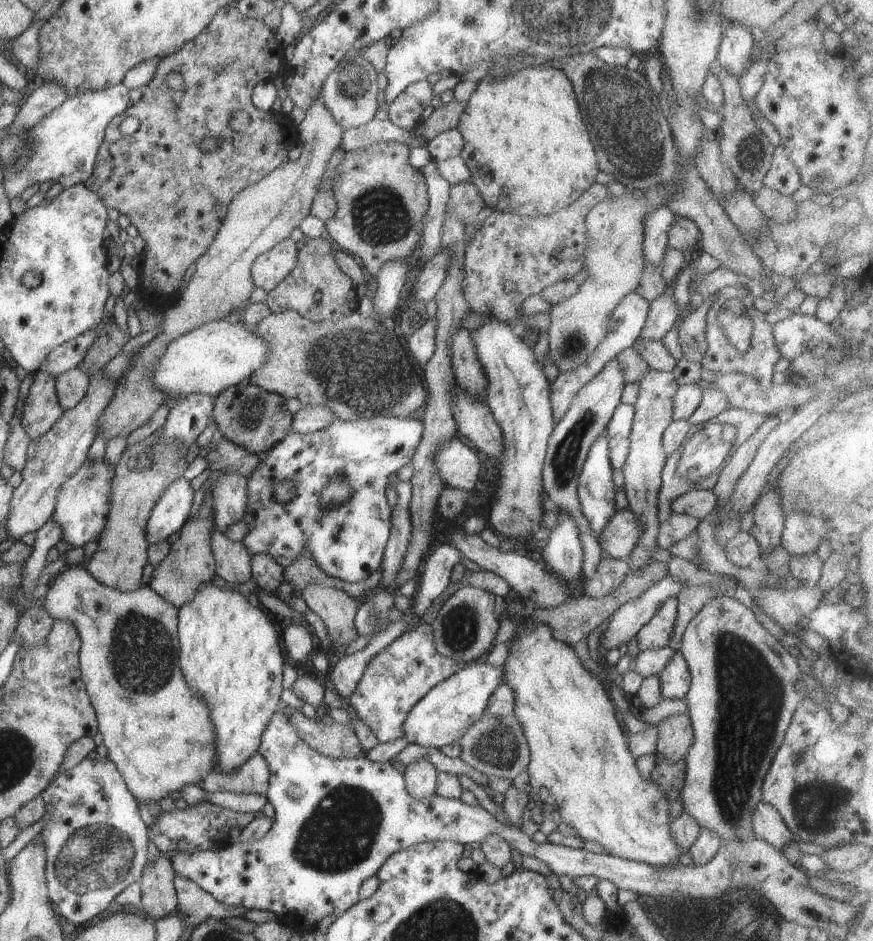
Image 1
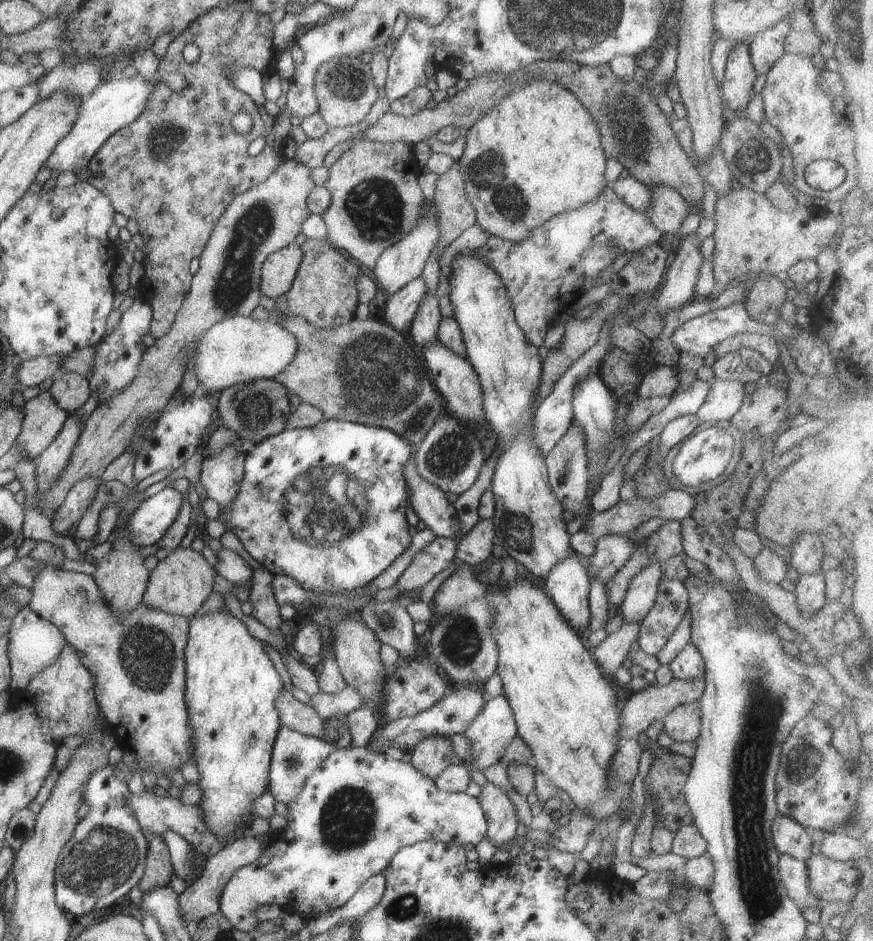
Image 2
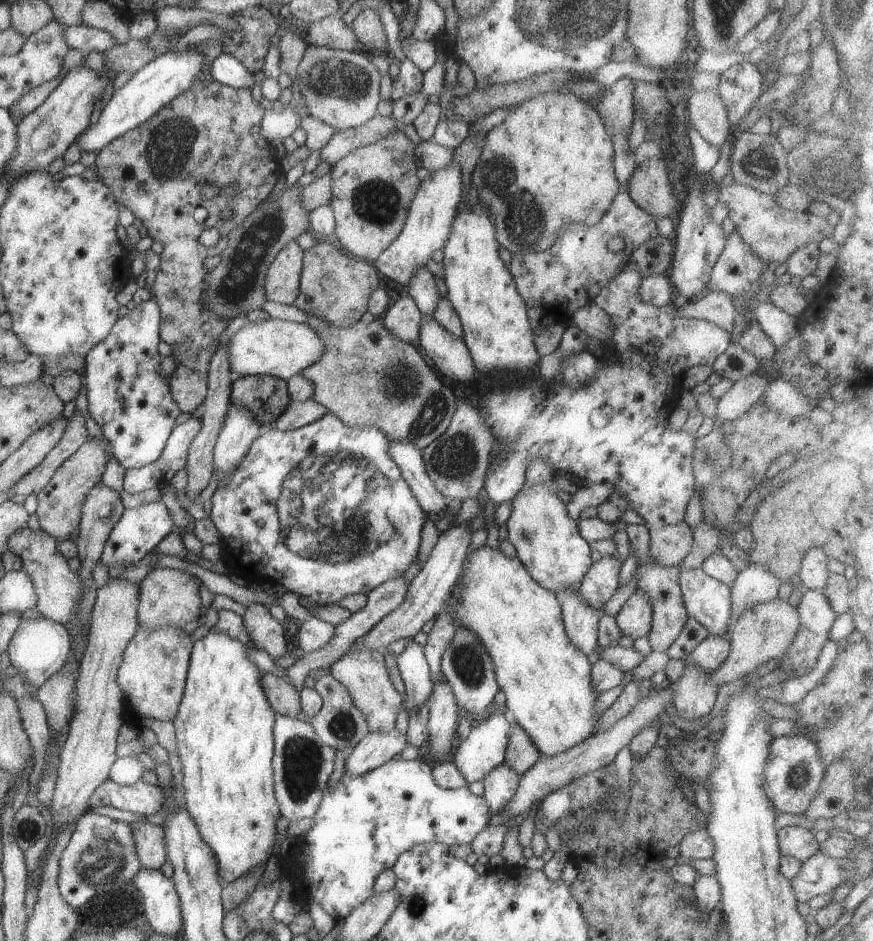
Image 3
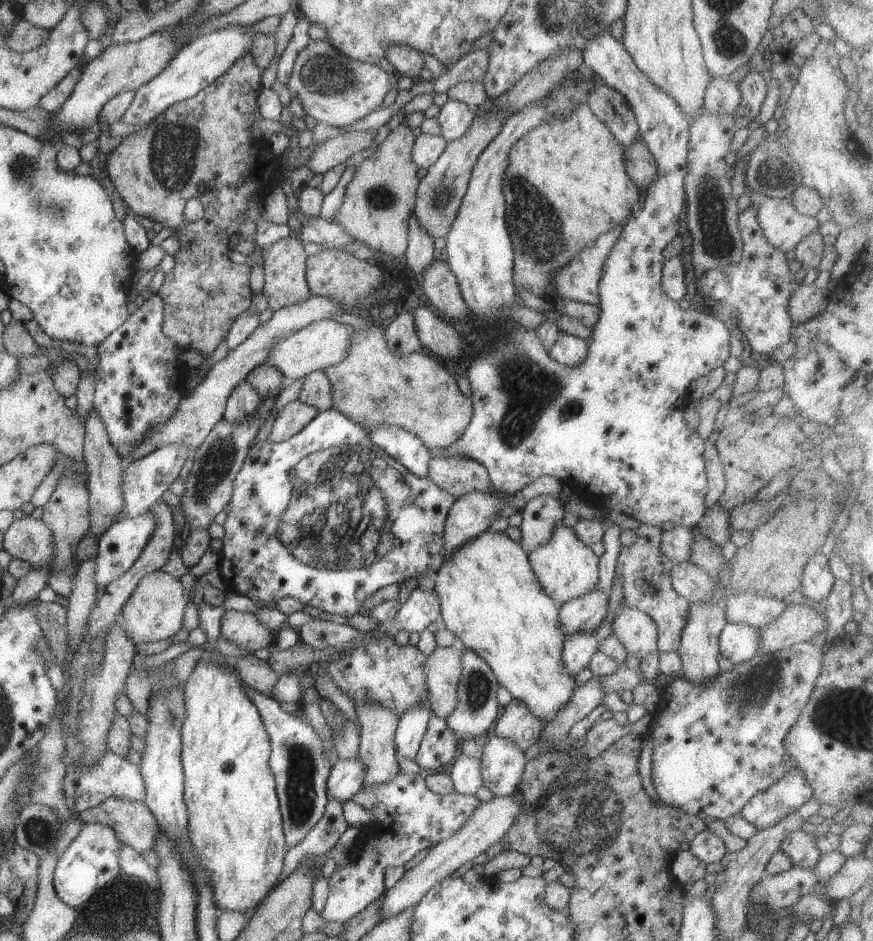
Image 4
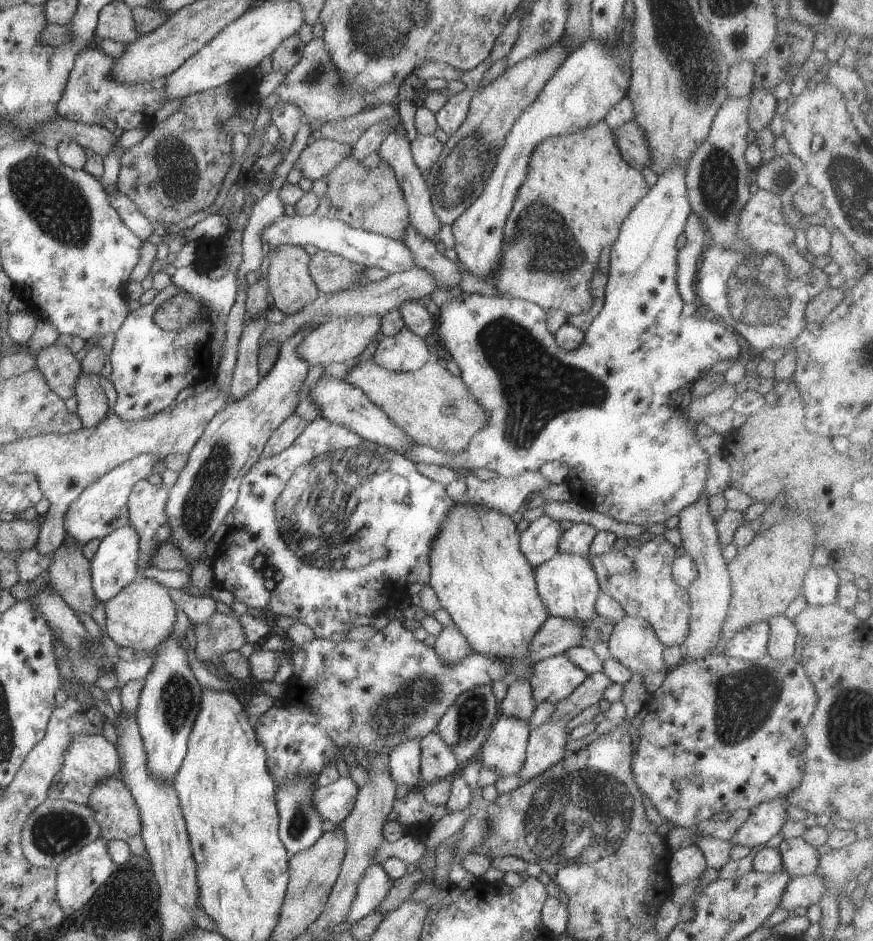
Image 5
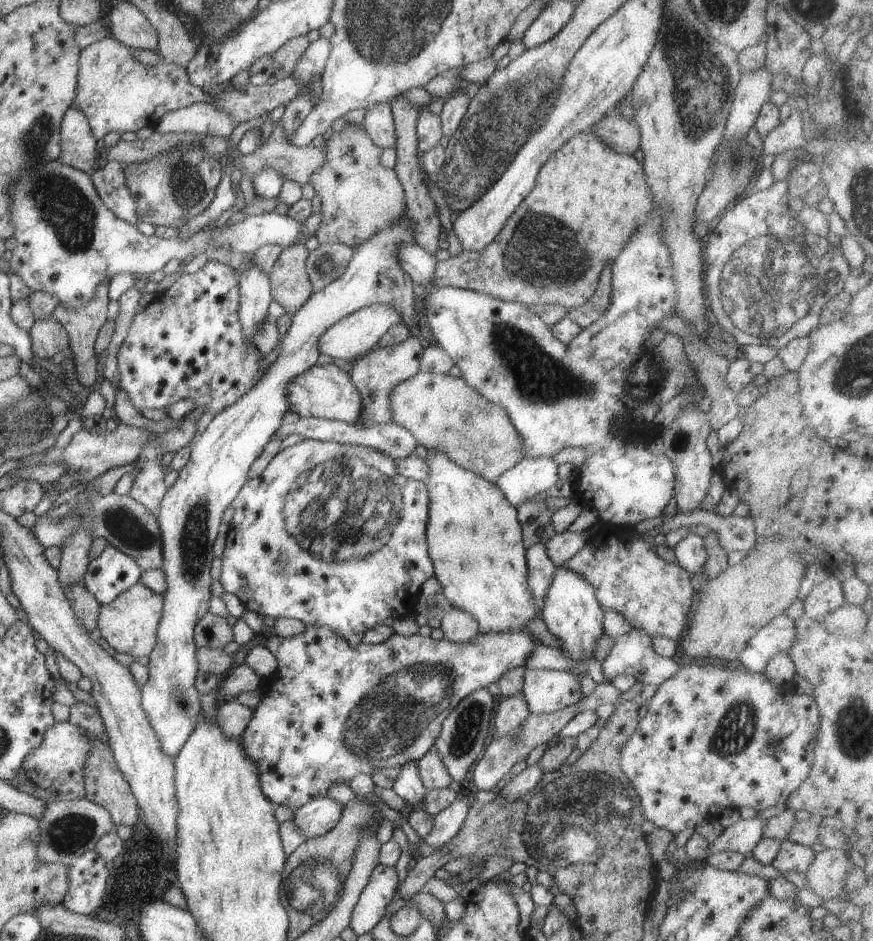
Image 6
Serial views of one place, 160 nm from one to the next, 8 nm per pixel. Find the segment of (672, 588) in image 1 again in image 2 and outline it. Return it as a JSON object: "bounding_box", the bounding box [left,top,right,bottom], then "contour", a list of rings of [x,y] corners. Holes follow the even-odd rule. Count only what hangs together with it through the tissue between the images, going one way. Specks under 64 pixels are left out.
{"bounding_box":[591,621,640,682],"contour":[[[624,621],[615,633],[608,633],[607,638],[591,650],[593,659],[602,668],[601,672],[608,682],[629,656],[630,646],[639,637],[639,630],[640,623]]]}

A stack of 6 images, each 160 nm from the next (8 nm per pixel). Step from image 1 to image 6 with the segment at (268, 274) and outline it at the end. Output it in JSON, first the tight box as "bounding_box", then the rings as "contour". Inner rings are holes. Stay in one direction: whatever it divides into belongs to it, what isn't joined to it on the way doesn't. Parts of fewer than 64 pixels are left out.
{"bounding_box":[269,243,314,315],"contour":[[[292,243],[277,258],[269,272],[273,300],[293,315],[314,292],[306,268],[309,250],[306,245]]]}

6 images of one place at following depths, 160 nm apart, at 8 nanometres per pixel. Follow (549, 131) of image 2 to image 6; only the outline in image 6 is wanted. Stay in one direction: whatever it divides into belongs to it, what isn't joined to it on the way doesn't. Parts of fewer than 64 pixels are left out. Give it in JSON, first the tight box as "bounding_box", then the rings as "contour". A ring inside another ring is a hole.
{"bounding_box":[433,130,654,310],"contour":[[[584,130],[549,156],[534,188],[510,215],[498,236],[481,251],[463,250],[461,254],[438,261],[433,283],[476,291],[527,307],[562,305],[576,310],[596,292],[603,268],[617,259],[636,229],[648,218],[654,204],[642,162],[634,155],[616,152],[594,133]]]}

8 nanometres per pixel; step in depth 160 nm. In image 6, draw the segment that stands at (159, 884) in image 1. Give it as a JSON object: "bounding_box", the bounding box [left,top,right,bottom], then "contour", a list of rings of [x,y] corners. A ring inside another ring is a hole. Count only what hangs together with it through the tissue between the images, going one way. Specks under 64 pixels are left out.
{"bounding_box":[83,733,141,827],"contour":[[[88,733],[87,736],[91,741],[91,749],[88,751],[83,770],[85,797],[90,802],[104,807],[115,825],[124,824],[133,827],[141,819],[139,806],[128,781],[117,767],[110,745],[99,739],[98,735]]]}

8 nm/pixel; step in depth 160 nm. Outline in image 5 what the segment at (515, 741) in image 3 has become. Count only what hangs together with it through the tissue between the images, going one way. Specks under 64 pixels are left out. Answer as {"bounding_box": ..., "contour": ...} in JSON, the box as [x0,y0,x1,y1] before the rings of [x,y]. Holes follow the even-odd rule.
{"bounding_box":[500,678,537,724],"contour":[[[523,678],[510,679],[507,694],[500,702],[502,715],[514,715],[529,724],[536,707],[537,704],[532,696],[529,680]]]}

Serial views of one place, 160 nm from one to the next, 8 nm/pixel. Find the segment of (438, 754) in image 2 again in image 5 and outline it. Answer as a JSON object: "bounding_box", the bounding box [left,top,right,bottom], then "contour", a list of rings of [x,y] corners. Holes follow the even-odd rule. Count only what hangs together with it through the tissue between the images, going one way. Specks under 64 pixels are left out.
{"bounding_box":[434,620,470,664],"contour":[[[444,620],[444,627],[436,638],[434,648],[438,656],[448,664],[457,663],[470,651],[466,637],[459,631],[459,628]]]}

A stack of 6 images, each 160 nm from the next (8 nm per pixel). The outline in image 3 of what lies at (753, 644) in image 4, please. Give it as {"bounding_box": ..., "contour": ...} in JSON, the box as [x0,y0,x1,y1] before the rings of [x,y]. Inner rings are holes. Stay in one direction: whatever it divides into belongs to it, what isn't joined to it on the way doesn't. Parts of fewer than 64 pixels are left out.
{"bounding_box":[685,632,731,672],"contour":[[[730,632],[725,635],[708,635],[698,644],[685,661],[694,663],[708,672],[715,671],[731,653]]]}

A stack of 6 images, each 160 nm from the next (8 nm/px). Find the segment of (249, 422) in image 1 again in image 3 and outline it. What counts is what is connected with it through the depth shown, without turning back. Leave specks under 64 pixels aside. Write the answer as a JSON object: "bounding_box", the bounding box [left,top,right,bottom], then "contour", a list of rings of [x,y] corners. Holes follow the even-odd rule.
{"bounding_box":[232,376,291,426],"contour":[[[239,376],[232,386],[232,403],[249,408],[260,426],[273,423],[291,401],[287,382],[270,376]]]}

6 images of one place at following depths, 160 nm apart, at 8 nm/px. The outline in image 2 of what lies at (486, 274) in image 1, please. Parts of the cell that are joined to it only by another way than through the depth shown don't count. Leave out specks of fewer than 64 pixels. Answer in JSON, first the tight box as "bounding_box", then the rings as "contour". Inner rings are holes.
{"bounding_box":[475,186,663,346],"contour":[[[607,186],[594,201],[580,208],[559,213],[549,221],[534,229],[531,235],[519,243],[511,243],[501,238],[490,236],[484,248],[475,251],[486,260],[504,281],[509,298],[512,299],[514,314],[517,323],[524,331],[528,342],[542,346],[546,331],[554,325],[553,319],[558,315],[561,318],[570,316],[570,304],[575,304],[584,292],[591,291],[597,285],[596,280],[600,274],[625,252],[638,251],[641,248],[659,243],[663,234],[649,221],[646,213],[641,213],[629,207],[614,192],[612,186]],[[616,240],[615,249],[610,248],[612,241]]]}

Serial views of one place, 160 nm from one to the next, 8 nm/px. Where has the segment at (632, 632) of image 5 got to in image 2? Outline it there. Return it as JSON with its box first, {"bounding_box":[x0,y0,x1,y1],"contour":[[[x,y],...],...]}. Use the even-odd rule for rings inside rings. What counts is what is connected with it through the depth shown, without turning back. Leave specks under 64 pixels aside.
{"bounding_box":[619,560,664,623],"contour":[[[653,560],[641,570],[630,583],[625,599],[619,606],[626,623],[640,623],[652,610],[659,591],[659,582],[663,578],[664,565]]]}

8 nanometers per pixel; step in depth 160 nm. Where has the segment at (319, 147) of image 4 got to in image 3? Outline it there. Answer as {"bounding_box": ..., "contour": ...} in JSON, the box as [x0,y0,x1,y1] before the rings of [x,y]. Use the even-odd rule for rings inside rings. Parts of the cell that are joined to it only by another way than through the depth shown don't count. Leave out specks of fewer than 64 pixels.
{"bounding_box":[320,115,403,166],"contour":[[[374,115],[368,122],[343,131],[336,131],[331,141],[320,150],[321,162],[334,166],[353,150],[374,144],[396,129],[403,129],[393,118]]]}

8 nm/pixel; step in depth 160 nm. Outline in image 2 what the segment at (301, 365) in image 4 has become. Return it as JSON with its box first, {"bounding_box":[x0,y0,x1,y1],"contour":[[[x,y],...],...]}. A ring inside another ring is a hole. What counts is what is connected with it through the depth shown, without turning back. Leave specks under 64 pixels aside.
{"bounding_box":[189,316,296,394],"contour":[[[233,316],[214,324],[197,337],[189,362],[196,364],[198,390],[205,394],[218,394],[238,383],[256,379],[274,379],[296,356],[296,337],[276,319],[254,320],[251,317]]]}

